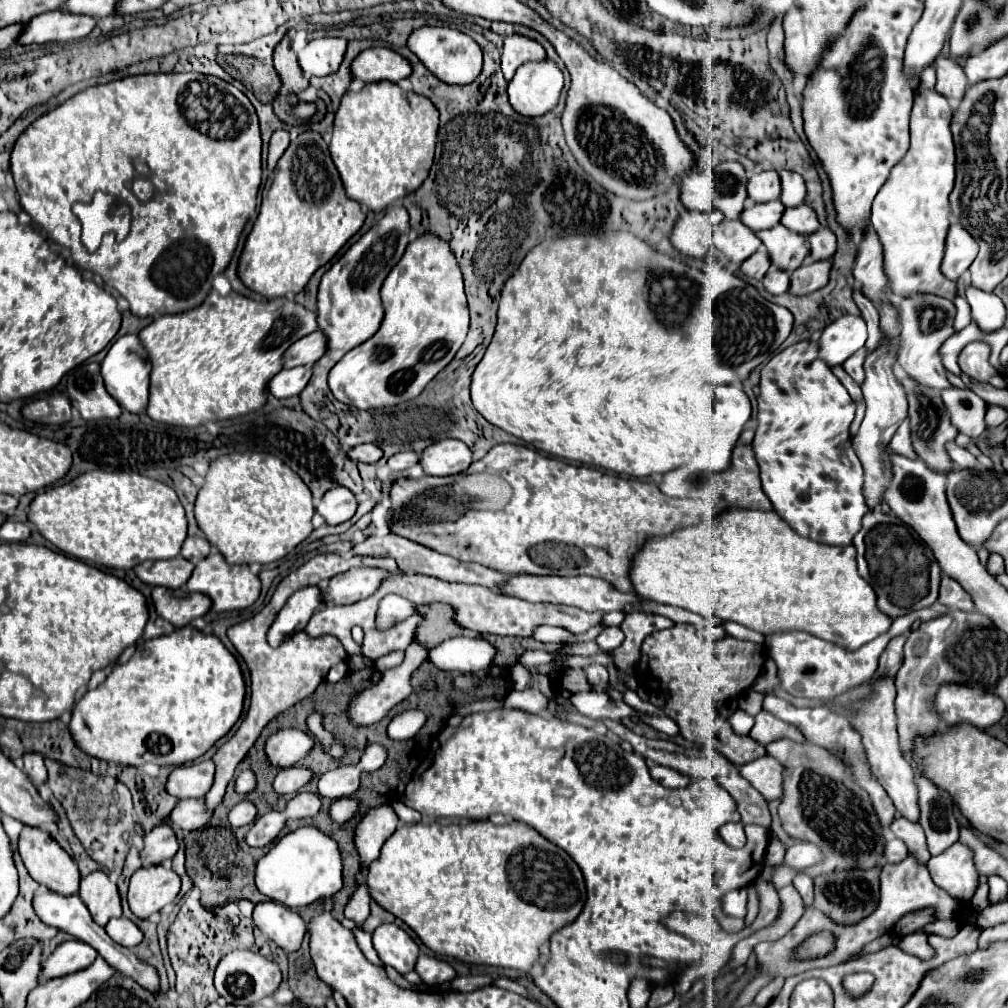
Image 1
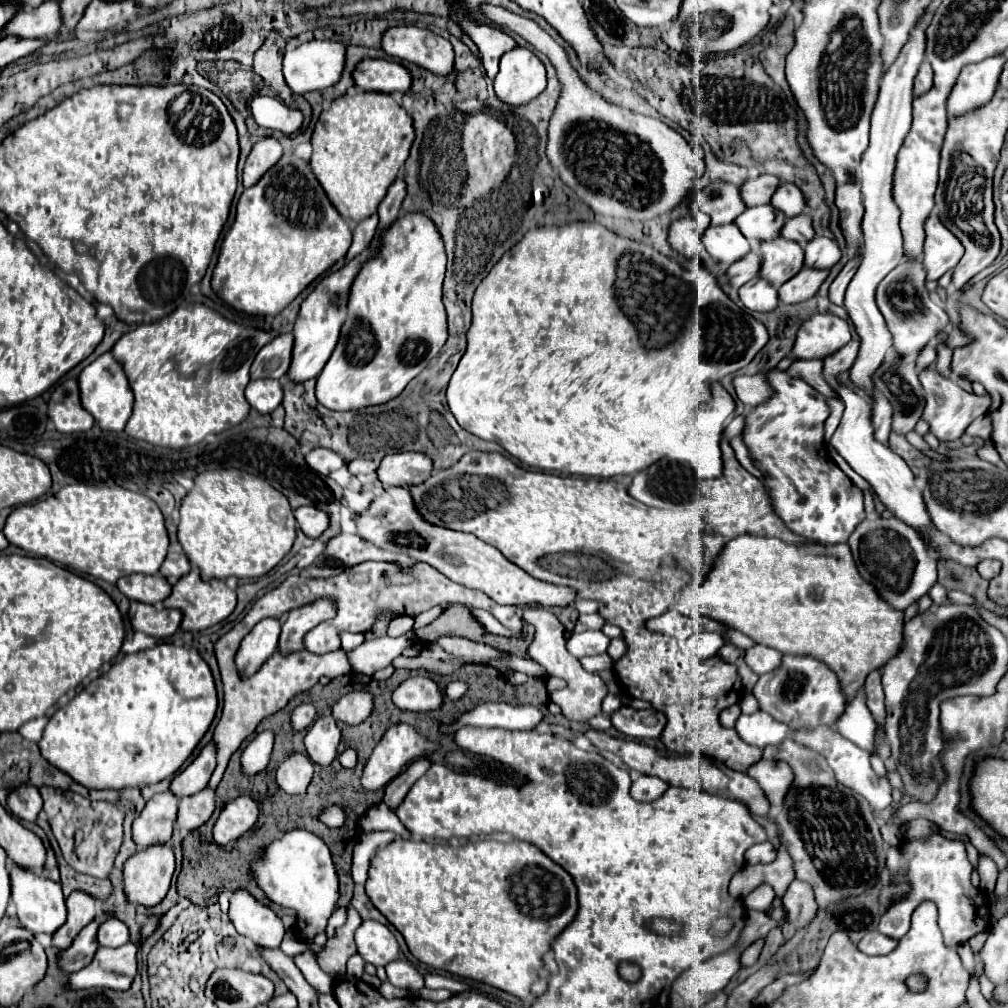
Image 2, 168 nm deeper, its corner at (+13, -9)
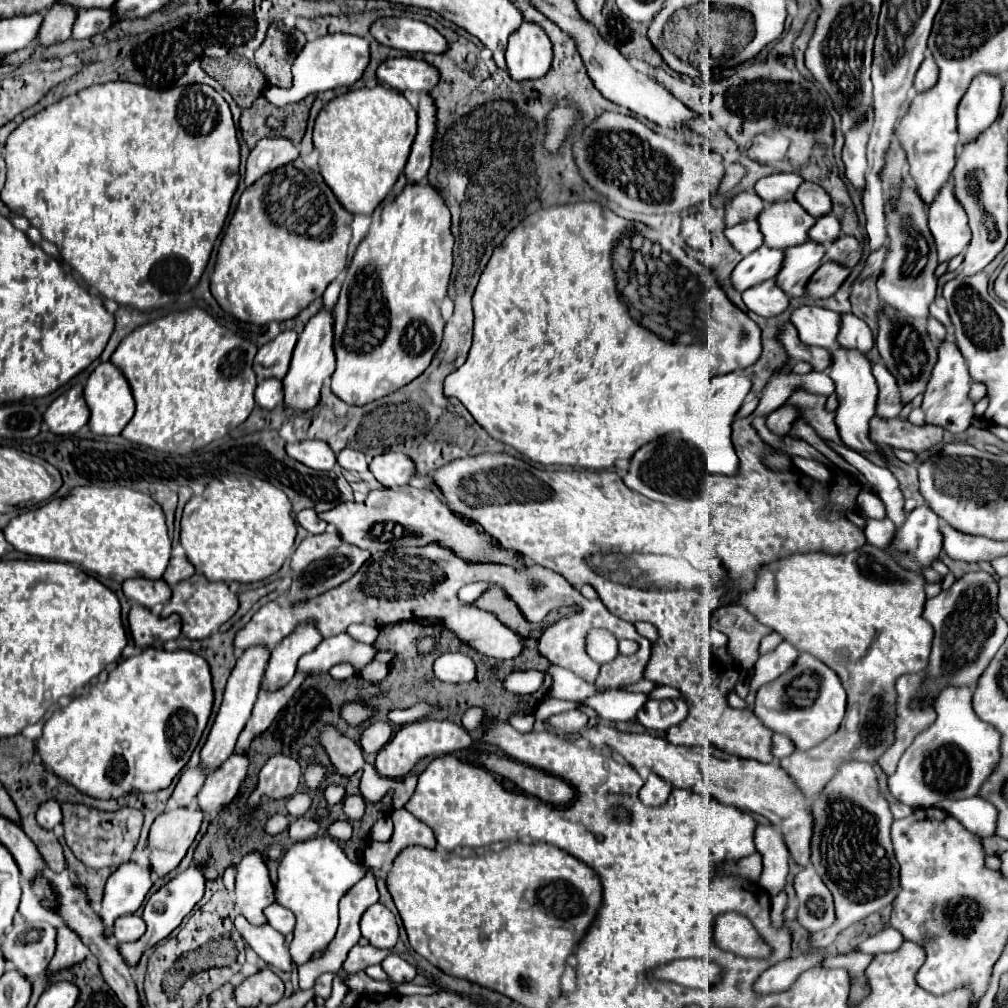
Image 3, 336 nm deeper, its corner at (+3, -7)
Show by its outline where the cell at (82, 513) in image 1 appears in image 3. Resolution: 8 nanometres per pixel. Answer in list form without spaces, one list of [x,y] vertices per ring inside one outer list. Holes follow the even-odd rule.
[[[78,486],[66,498],[54,498],[44,506],[38,506],[12,518],[10,524],[4,528],[4,536],[18,552],[56,562],[78,564],[90,572],[112,578],[116,582],[124,582],[128,578],[160,580],[170,560],[170,536],[164,510],[148,494],[136,492],[126,486],[114,488]]]

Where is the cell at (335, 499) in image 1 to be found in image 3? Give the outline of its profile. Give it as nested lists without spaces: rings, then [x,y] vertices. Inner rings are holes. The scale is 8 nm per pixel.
[[[302,510],[298,516],[298,522],[300,522],[300,526],[302,528],[306,528],[310,534],[320,534],[320,532],[326,532],[326,522],[324,520],[320,520],[318,518],[318,514],[316,512],[312,512],[312,510]]]

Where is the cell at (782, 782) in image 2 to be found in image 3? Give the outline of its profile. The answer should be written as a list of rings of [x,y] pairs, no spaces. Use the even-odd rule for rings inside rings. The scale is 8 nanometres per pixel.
[[[864,544],[848,554],[826,554],[826,552],[806,552],[806,554],[788,554],[776,562],[768,562],[756,570],[754,588],[740,594],[736,604],[744,604],[752,616],[762,624],[778,632],[788,640],[798,652],[808,652],[828,664],[848,694],[848,708],[842,726],[828,740],[820,742],[808,752],[796,750],[792,756],[780,760],[780,768],[796,780],[796,788],[804,792],[806,798],[814,798],[834,776],[836,768],[844,760],[862,760],[876,762],[880,754],[894,742],[894,680],[902,674],[922,672],[928,666],[930,646],[932,646],[932,626],[922,618],[924,610],[924,576],[904,572],[892,562],[882,548]]]

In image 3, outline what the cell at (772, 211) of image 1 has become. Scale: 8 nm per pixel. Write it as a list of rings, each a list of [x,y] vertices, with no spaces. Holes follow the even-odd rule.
[[[780,200],[772,202],[758,216],[760,232],[768,248],[790,248],[808,240],[808,228],[812,228],[814,218],[796,202]]]

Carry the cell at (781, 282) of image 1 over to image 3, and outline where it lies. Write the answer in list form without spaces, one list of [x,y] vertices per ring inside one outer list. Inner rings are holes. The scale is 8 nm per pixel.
[[[766,280],[764,284],[748,288],[742,294],[742,298],[744,298],[744,304],[752,312],[756,312],[758,316],[764,316],[764,318],[782,314],[790,304],[786,294],[782,292],[782,288],[776,284],[776,280]]]

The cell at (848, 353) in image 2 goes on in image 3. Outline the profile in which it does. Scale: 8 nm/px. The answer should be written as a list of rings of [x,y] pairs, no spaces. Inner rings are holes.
[[[842,314],[842,328],[840,328],[836,342],[842,348],[852,348],[864,354],[874,346],[870,328],[866,326],[866,322],[856,318],[854,314]]]

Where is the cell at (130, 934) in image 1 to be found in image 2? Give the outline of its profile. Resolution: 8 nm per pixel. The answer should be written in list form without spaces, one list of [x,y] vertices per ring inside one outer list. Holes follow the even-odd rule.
[[[112,918],[110,922],[104,922],[100,926],[100,930],[98,930],[98,942],[100,942],[100,946],[118,948],[118,946],[124,946],[128,940],[130,940],[130,930],[118,918]]]

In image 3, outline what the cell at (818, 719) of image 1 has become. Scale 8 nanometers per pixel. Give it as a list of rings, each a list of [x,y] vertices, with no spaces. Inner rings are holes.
[[[944,688],[936,698],[934,710],[938,714],[936,722],[914,738],[898,770],[888,776],[890,794],[912,808],[930,808],[944,798],[960,800],[976,796],[1000,758],[1000,734],[974,714],[972,688]]]

